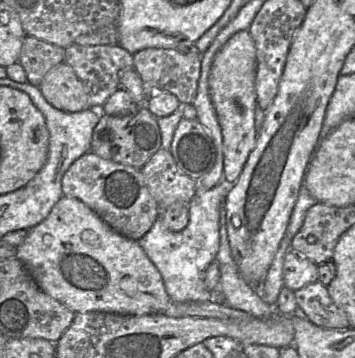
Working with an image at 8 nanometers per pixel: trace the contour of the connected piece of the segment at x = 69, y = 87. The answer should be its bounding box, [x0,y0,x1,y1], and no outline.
[38,62,90,113]

